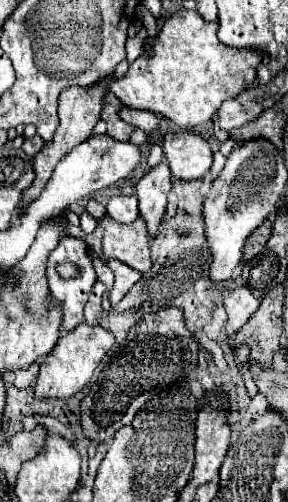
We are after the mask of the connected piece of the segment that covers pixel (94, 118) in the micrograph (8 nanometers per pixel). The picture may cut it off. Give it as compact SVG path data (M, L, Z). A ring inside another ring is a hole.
M114 74L104 76L102 80L94 82L92 86L70 86L70 88L66 88L66 90L60 94L60 100L58 100L60 124L58 124L58 130L56 130L52 142L48 142L48 144L36 154L36 158L34 158L34 164L32 164L32 166L34 166L34 172L36 172L36 182L34 182L26 192L22 192L20 214L22 214L22 210L26 210L28 204L32 204L32 202L40 196L40 192L44 190L46 182L50 180L56 164L64 158L64 154L68 154L74 146L78 146L80 142L84 142L86 138L92 136L92 128L94 128L94 126L98 124L98 120L100 120L100 110L102 110L102 106L104 106L104 96L106 96L106 92L108 92L108 86L110 86L112 78L114 78Z

